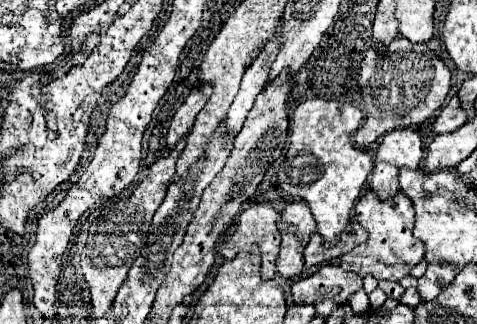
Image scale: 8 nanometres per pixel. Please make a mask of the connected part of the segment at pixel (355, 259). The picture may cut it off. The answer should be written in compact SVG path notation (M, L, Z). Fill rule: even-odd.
M366 191L354 207L354 217L368 231L368 241L364 241L354 251L340 257L340 267L342 269L352 271L360 277L372 275L378 281L380 279L400 281L424 257L424 243L420 243L412 235L414 211L412 211L412 203L406 195L396 193L392 199L380 201L376 197L376 193Z

